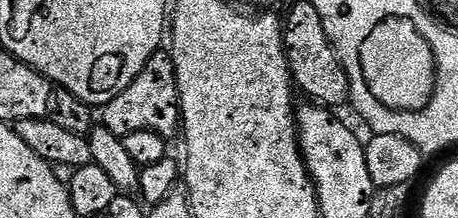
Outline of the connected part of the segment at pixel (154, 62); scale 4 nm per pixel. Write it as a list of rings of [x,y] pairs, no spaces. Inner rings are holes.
[[[163,48],[151,56],[148,64],[140,68],[140,76],[120,92],[107,106],[101,107],[100,122],[108,128],[108,132],[116,135],[128,132],[156,132],[167,140],[179,133],[182,124],[182,107],[178,105],[178,81],[176,80],[176,64],[172,60],[169,49]]]

